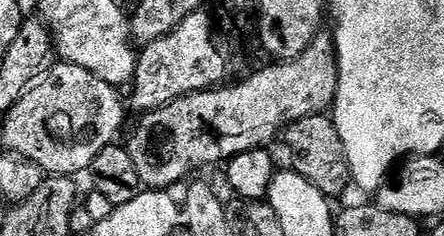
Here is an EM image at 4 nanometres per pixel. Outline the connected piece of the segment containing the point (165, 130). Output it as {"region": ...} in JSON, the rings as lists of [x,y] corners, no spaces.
{"region":[[[331,34],[317,35],[312,46],[306,48],[298,57],[276,61],[268,66],[272,67],[264,67],[261,71],[254,72],[249,79],[244,79],[241,83],[233,82],[231,85],[221,85],[207,91],[195,91],[158,109],[143,112],[137,118],[140,120],[137,121],[132,136],[126,141],[130,160],[134,163],[134,170],[141,184],[148,189],[172,189],[175,183],[183,184],[189,178],[187,175],[199,167],[208,167],[211,163],[223,164],[238,153],[267,148],[268,142],[275,135],[277,138],[284,128],[294,121],[311,115],[323,115],[336,102],[338,65]]]}

